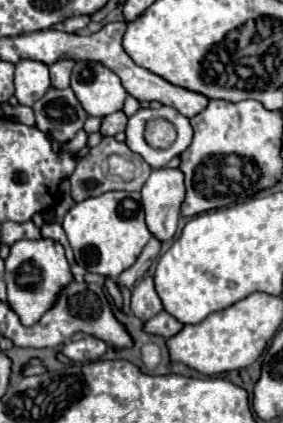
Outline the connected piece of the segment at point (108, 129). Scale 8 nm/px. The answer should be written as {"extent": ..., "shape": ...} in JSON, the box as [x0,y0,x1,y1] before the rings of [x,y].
{"extent":[99,112,127,136],"shape":[[[115,112],[103,118],[99,132],[101,136],[115,136],[117,132],[123,132],[125,126],[127,126],[127,116],[123,112]]]}

